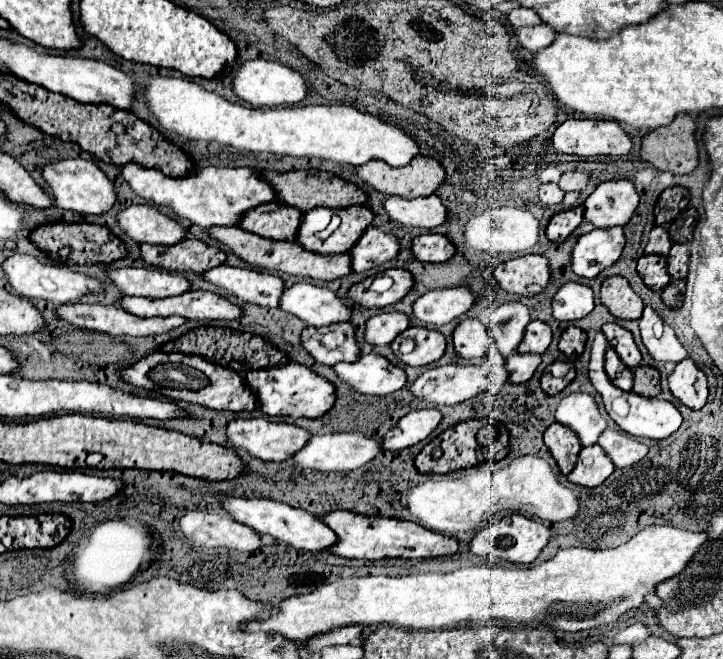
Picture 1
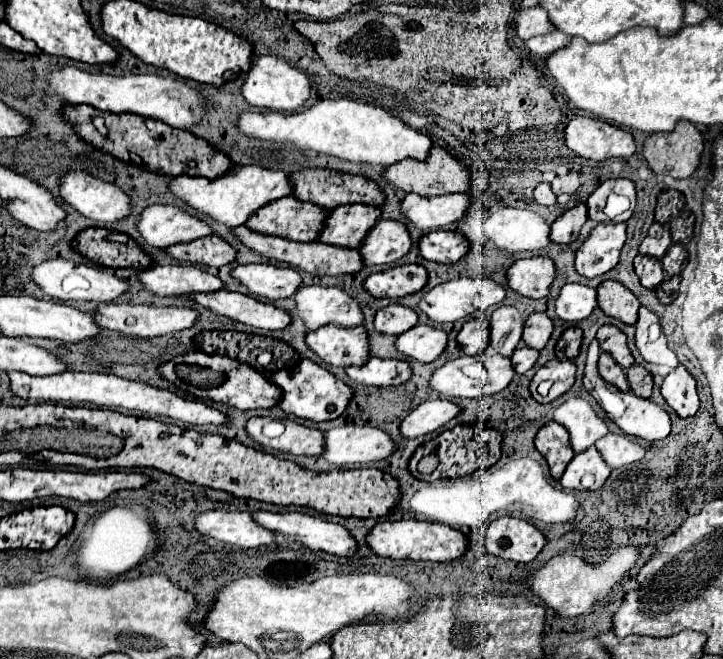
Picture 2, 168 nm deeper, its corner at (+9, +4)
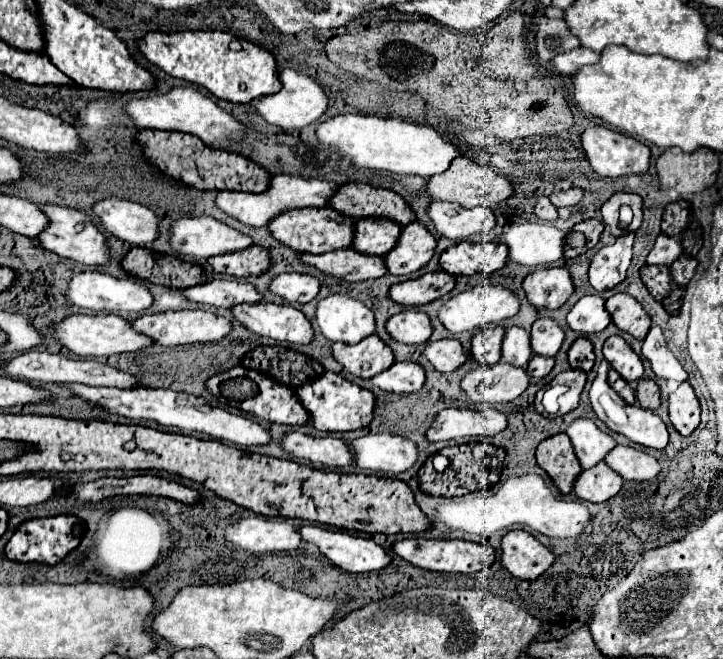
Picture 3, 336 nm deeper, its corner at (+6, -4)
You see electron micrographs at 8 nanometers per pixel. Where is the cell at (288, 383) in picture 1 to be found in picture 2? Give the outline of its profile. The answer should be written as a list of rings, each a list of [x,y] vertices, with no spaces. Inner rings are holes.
[[[303,359],[297,367],[293,369],[283,369],[283,371],[275,371],[271,373],[271,381],[281,389],[281,399],[279,399],[279,407],[287,413],[287,415],[295,415],[301,419],[309,419],[309,421],[329,421],[339,417],[349,399],[351,399],[351,387],[345,385],[343,381],[339,381],[337,377],[333,377],[327,369],[323,369],[321,365]]]

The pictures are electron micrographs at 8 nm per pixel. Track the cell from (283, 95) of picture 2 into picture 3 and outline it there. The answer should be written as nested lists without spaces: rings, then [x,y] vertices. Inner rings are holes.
[[[284,69],[280,71],[280,81],[282,81],[282,89],[278,93],[256,99],[256,109],[268,123],[282,129],[304,129],[310,123],[318,121],[328,111],[328,97],[324,89],[318,83],[314,83],[310,77],[294,69]]]

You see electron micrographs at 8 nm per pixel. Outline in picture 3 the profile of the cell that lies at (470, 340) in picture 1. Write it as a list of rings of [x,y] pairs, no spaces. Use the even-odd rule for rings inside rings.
[[[490,327],[474,335],[472,339],[472,353],[484,365],[494,365],[500,361],[500,345],[504,339],[504,327]]]

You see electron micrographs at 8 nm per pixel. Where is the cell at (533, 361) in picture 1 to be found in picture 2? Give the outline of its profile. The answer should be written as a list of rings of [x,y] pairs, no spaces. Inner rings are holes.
[[[519,347],[519,349],[511,355],[511,363],[513,363],[515,371],[521,375],[521,373],[529,371],[529,369],[535,365],[537,357],[539,357],[539,351],[529,349],[529,347]]]

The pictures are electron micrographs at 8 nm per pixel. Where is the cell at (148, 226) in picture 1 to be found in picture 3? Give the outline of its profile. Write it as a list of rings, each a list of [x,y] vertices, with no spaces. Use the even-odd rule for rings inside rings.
[[[184,217],[174,221],[170,243],[178,253],[202,259],[254,245],[248,235],[242,235],[214,217]]]

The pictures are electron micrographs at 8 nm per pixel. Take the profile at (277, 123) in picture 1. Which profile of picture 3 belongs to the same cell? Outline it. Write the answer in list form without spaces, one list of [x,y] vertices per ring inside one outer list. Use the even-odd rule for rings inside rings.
[[[336,115],[316,127],[316,137],[322,145],[334,149],[342,157],[352,157],[356,167],[366,167],[372,171],[424,171],[422,177],[432,177],[446,171],[460,155],[458,147],[440,135],[432,127],[414,125],[410,121],[394,117],[376,117],[376,115]]]

